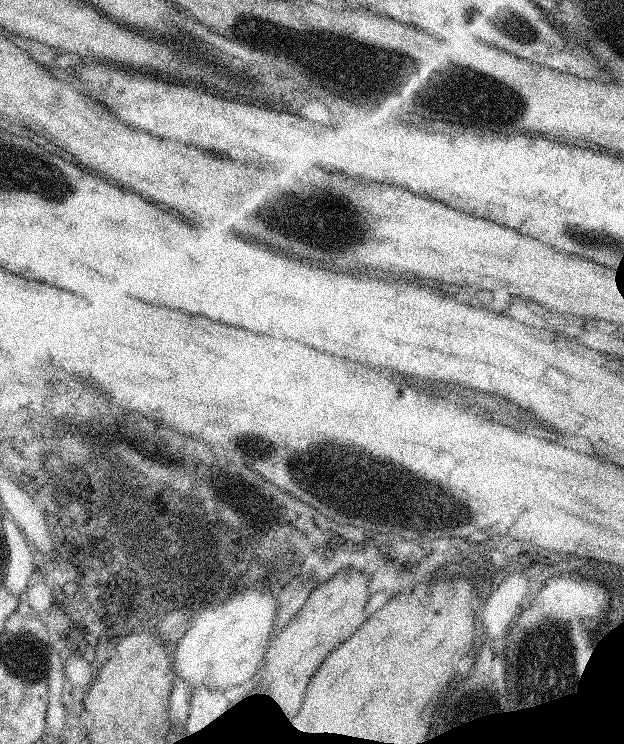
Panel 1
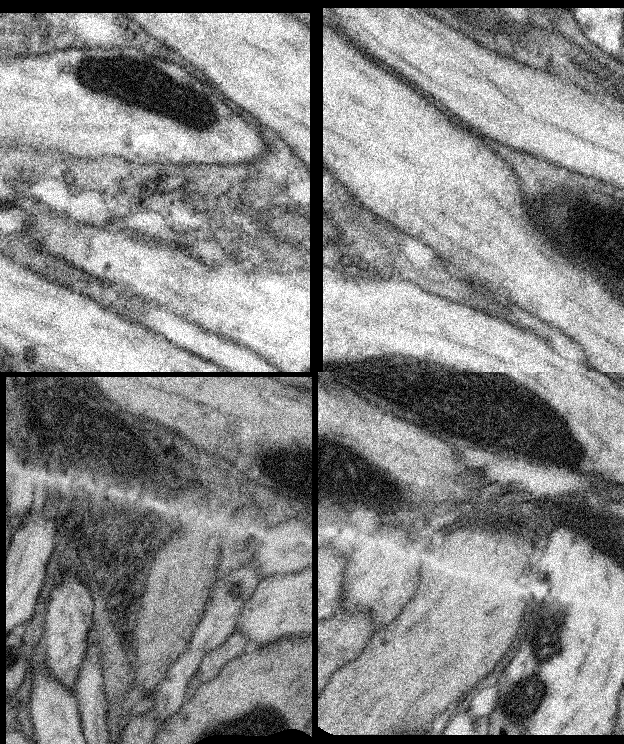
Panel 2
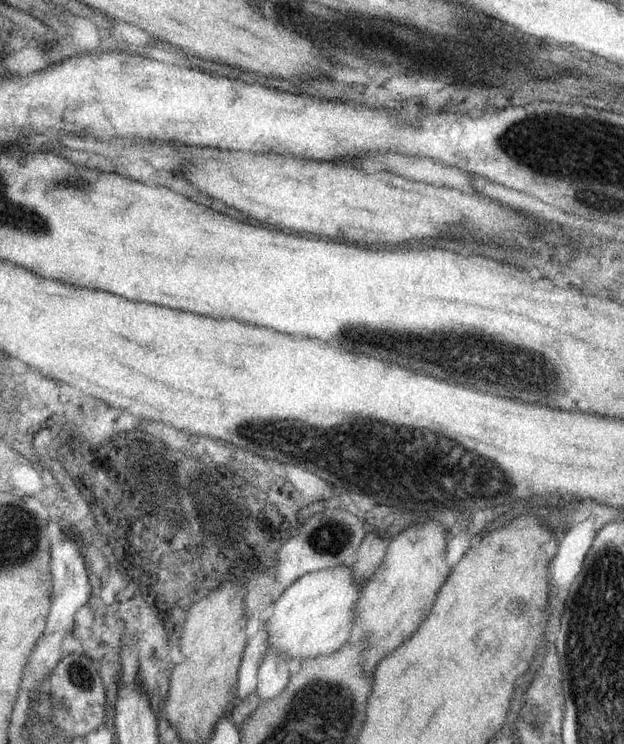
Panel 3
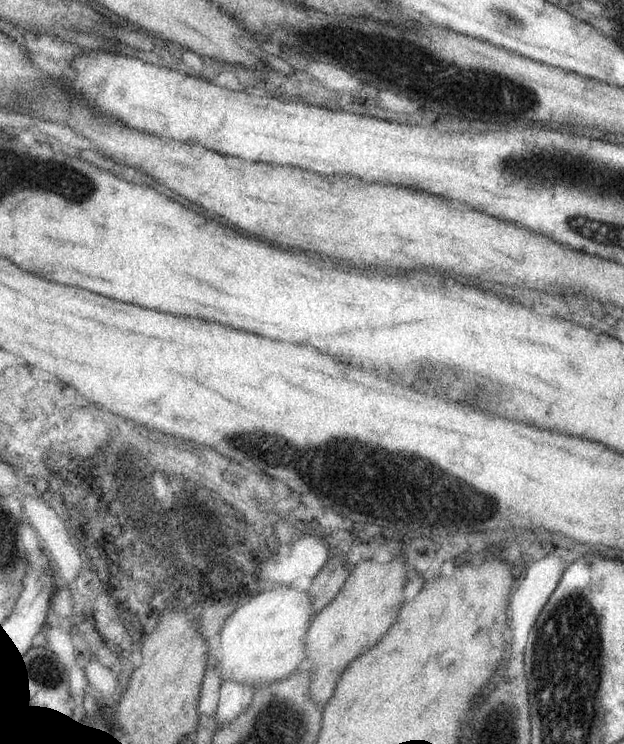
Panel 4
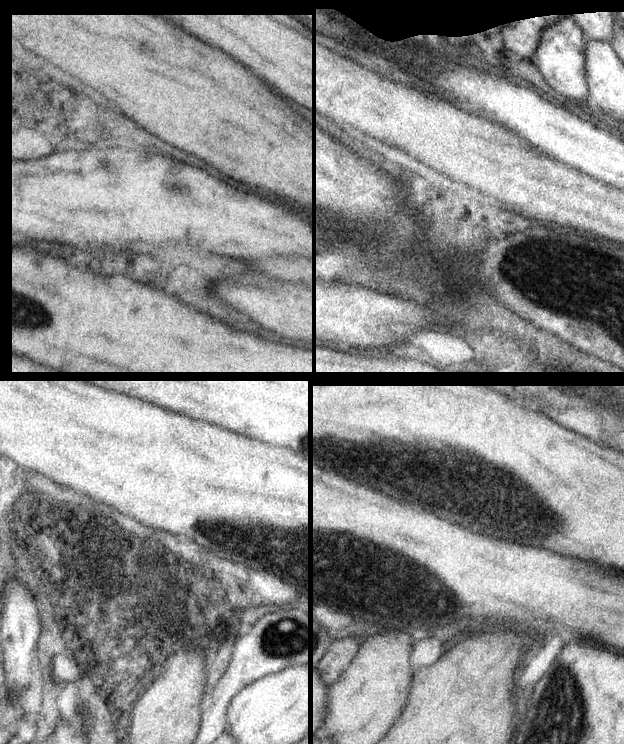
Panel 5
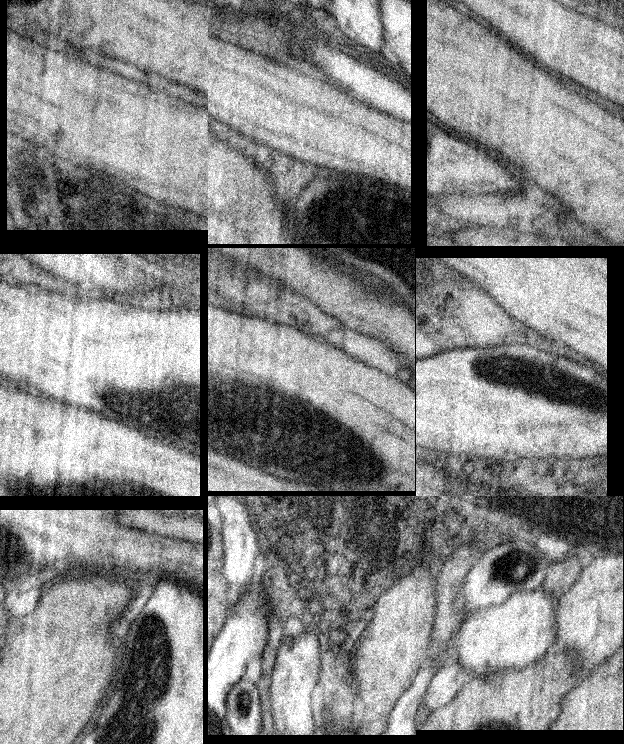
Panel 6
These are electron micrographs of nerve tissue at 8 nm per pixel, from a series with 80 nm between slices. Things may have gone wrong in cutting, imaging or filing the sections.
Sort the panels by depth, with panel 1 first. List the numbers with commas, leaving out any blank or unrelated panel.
1, 4, 3, 5, 6, 2

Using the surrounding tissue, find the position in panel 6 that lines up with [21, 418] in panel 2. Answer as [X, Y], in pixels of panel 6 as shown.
[47, 207]

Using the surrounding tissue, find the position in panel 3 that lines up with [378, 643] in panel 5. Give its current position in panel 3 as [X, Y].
[421, 525]

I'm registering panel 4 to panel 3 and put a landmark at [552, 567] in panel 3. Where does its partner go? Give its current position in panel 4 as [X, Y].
[522, 593]

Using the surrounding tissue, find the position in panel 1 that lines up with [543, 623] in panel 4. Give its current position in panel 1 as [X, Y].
[520, 629]

